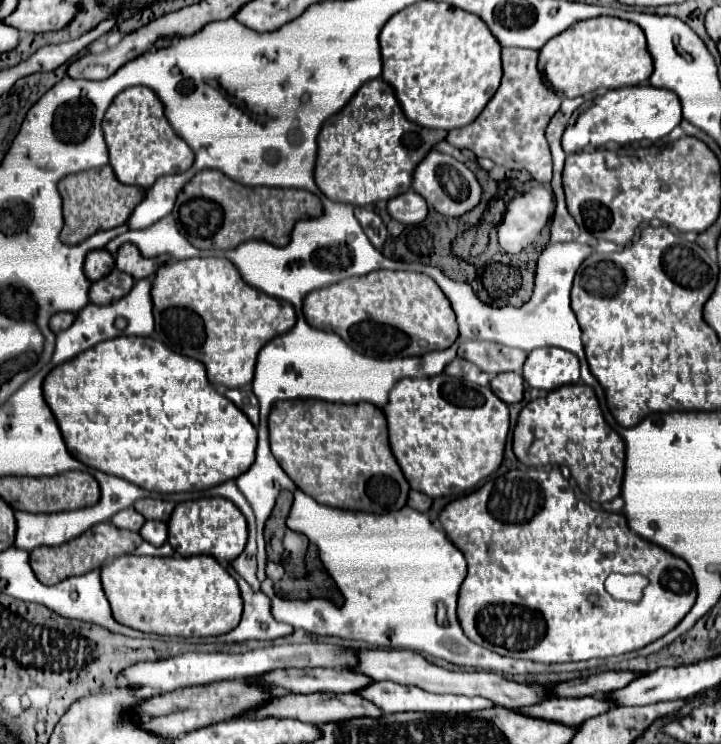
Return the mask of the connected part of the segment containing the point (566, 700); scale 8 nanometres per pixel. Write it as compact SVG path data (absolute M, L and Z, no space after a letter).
M561 697L527 707L523 713L547 721L559 721L565 725L581 725L581 721L587 721L589 717L605 713L613 707L617 709L617 705L609 705L605 697Z

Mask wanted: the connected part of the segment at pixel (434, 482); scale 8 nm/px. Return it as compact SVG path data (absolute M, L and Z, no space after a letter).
M445 373L437 375L437 377L419 377L419 379L401 379L393 391L389 393L389 403L385 405L385 415L387 415L387 427L389 427L389 443L391 443L391 451L399 463L399 467L405 473L405 479L409 481L411 489L417 489L429 497L449 496L457 498L476 490L483 481L487 481L499 469L501 461L503 461L503 449L505 449L505 439L509 433L509 407L507 403L503 403L497 395L493 395L493 391L489 387L479 387L479 385L469 385L461 379L449 377Z

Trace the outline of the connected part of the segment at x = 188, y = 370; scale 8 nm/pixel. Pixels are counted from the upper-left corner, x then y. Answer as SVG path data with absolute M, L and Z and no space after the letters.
M121 335L121 337L103 341L103 343L95 345L95 347L91 347L91 349L83 351L75 359L57 365L45 377L45 381L43 381L43 395L45 395L47 405L51 407L57 423L59 423L59 429L63 433L63 439L65 439L65 445L67 445L69 453L77 461L81 461L81 463L85 463L85 465L89 465L93 469L99 469L103 473L117 475L117 477L121 477L121 479L125 479L125 481L129 481L133 485L141 485L141 489L147 489L147 491L181 493L181 491L191 491L193 487L209 489L209 487L225 483L229 479L237 479L255 461L257 429L251 425L247 415L243 411L239 411L227 397L219 395L211 387L211 383L207 379L207 373L205 373L205 365L201 365L199 361L193 361L191 357L185 357L185 355L179 355L179 353L171 351L169 347L165 347L165 343L155 341L151 337L127 337L127 335Z

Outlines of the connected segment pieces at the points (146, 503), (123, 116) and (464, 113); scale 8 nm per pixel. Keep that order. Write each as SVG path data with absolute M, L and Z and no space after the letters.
M139 499L139 501L135 501L135 509L145 519L157 519L157 521L169 521L173 507L175 507L173 501L161 501L161 499Z
M129 87L121 91L105 113L103 133L109 147L111 167L117 179L125 185L149 189L157 177L187 171L195 161L195 153L171 129L163 111L163 103L149 87Z
M421 1L395 13L385 23L383 33L379 35L379 45L383 47L383 79L395 89L395 95L407 119L421 127L425 125L427 129L451 129L473 123L473 119L497 93L503 77L501 45L485 21L447 3Z

